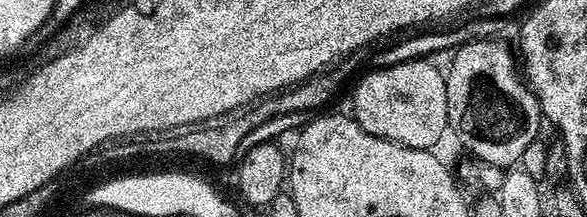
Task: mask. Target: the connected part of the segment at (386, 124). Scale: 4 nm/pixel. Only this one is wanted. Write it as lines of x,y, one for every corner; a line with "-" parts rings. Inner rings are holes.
417,59
376,67
373,73
365,72
355,82
357,85
352,93
350,113
362,131
411,149
431,150
436,147
432,145
443,139
444,132
447,134
450,126
445,74
441,66
439,69
430,62
428,59

